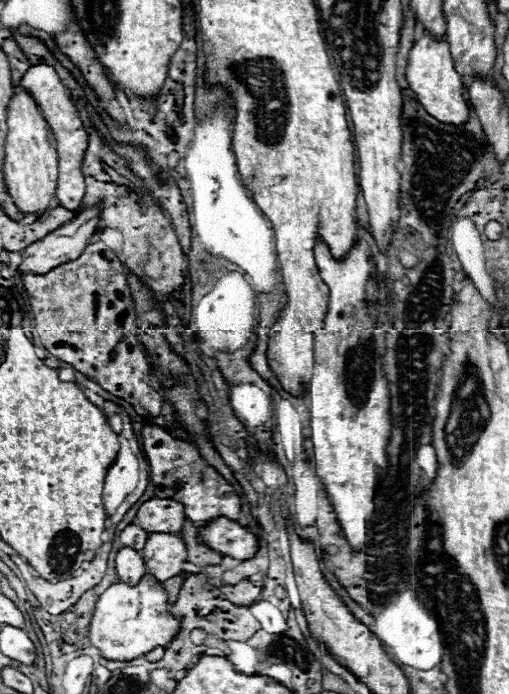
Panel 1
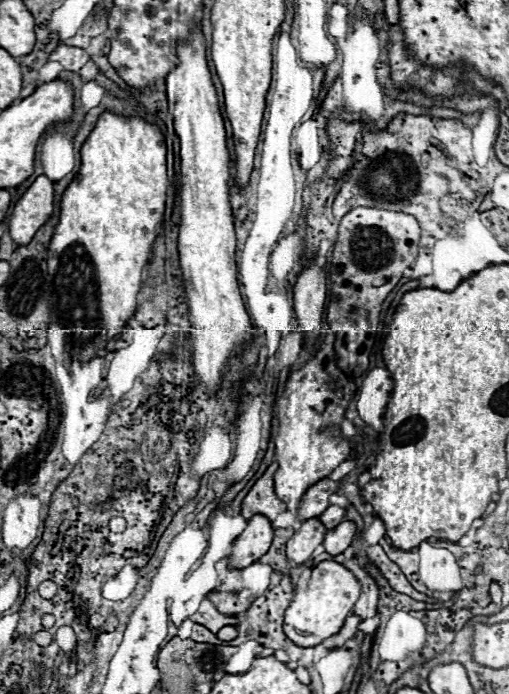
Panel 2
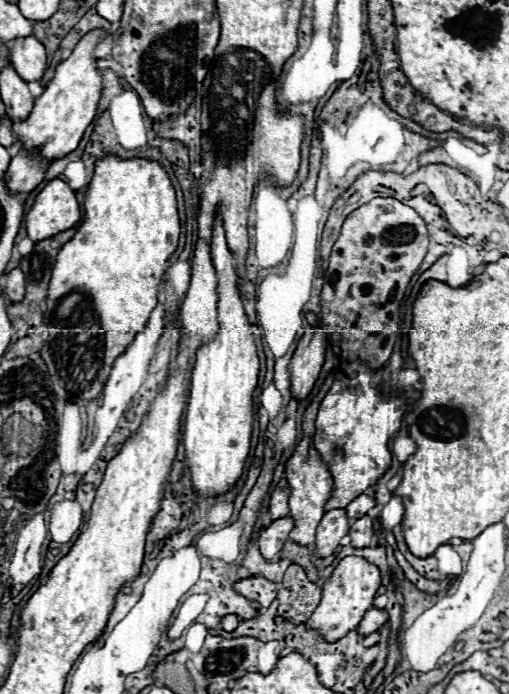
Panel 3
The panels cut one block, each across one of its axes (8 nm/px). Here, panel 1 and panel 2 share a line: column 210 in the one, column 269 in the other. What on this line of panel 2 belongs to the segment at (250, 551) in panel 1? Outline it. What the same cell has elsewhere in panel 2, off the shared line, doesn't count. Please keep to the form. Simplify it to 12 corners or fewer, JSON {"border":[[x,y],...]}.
{"border":[[252,516],[236,538],[230,566],[246,568],[272,546],[266,516]]}

